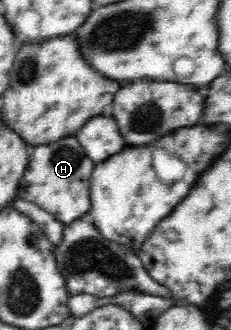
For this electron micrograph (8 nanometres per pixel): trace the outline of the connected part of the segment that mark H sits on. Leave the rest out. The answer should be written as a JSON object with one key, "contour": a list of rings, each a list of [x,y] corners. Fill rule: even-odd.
{"contour":[[[63,138],[51,146],[37,146],[33,148],[29,168],[21,178],[19,198],[35,202],[64,225],[71,224],[89,210],[89,178],[93,168],[95,164],[73,138]]]}

